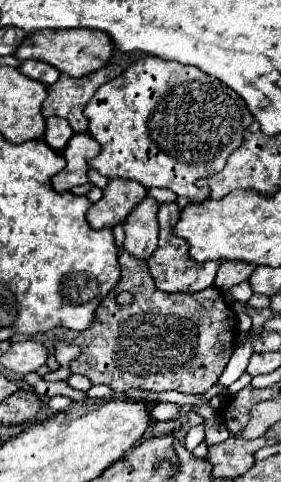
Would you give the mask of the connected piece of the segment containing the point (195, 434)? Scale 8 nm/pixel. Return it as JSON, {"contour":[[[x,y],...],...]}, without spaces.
{"contour":[[[201,422],[197,426],[191,426],[187,432],[187,438],[185,438],[185,448],[193,452],[203,442],[203,438],[205,438],[205,424]]]}

